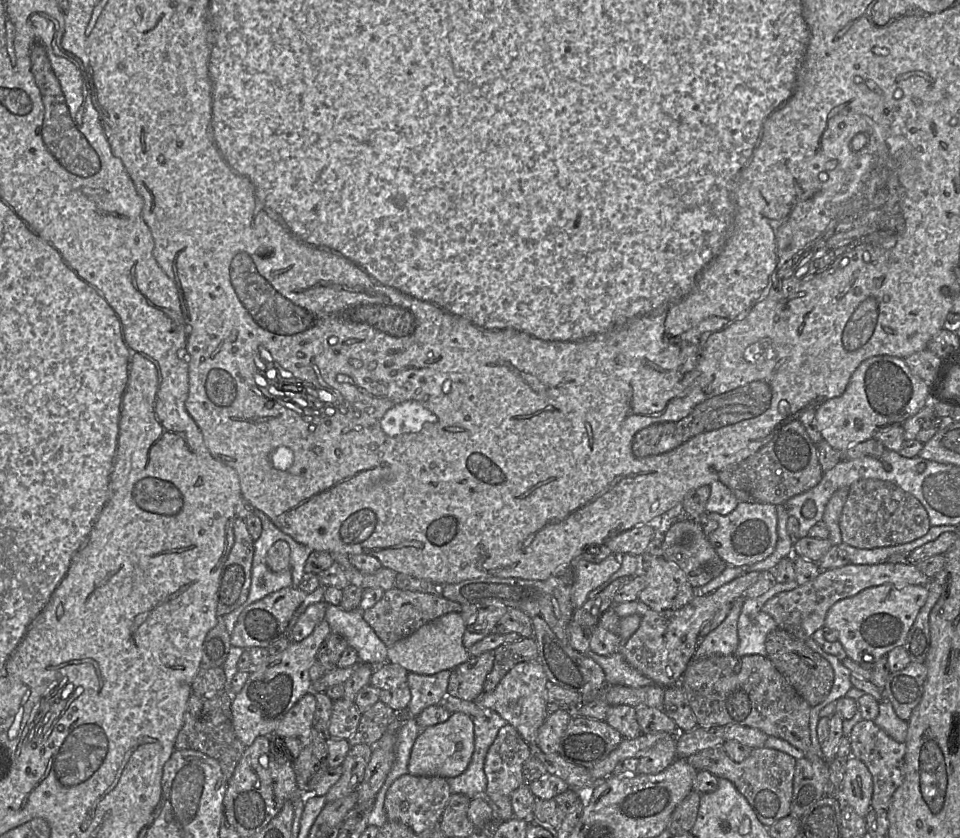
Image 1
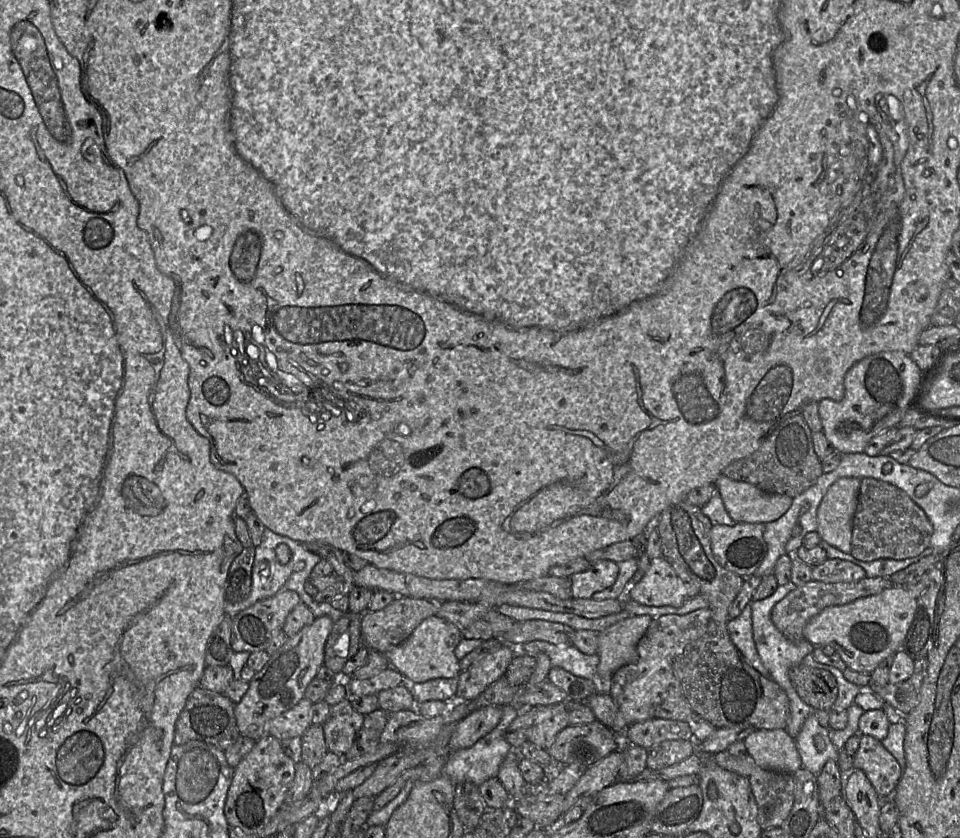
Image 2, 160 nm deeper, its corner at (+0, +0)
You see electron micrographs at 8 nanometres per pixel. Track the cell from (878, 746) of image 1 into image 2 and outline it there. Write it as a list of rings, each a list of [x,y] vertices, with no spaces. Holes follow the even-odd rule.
[[[859,734],[860,743],[853,756],[853,768],[862,770],[879,797],[885,797],[896,788],[902,769],[896,758],[876,738]]]

